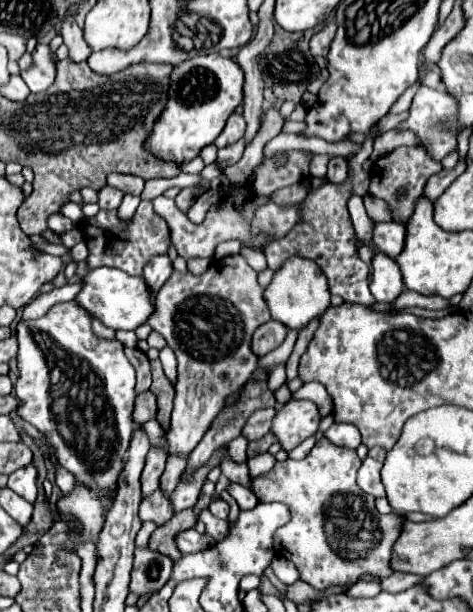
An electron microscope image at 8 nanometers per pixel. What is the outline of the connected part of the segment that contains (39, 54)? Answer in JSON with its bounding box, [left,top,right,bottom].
[20,44,56,92]

